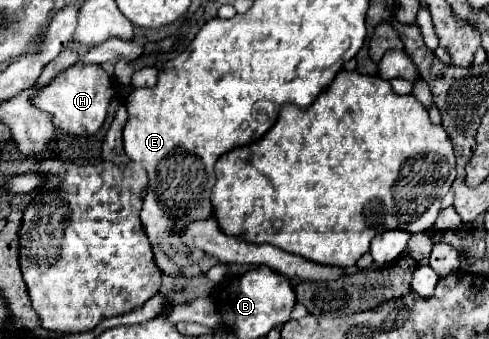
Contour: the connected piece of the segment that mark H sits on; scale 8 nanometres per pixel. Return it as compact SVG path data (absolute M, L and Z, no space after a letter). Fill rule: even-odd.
M73 64L61 74L57 74L47 86L37 88L33 102L37 108L45 110L53 124L71 134L95 134L107 116L109 102L113 98L111 78L105 74L101 64Z

